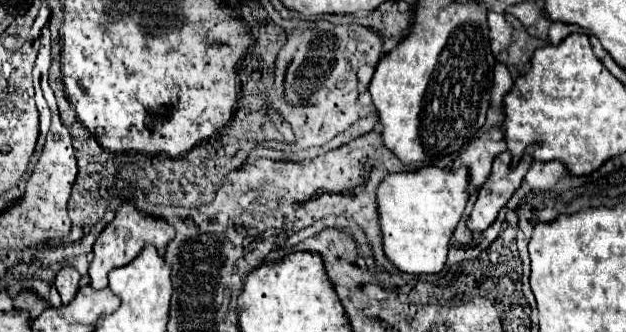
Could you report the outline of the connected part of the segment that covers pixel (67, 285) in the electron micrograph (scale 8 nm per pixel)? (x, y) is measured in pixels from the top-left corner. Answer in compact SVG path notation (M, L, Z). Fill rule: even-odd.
M63 268L55 278L55 286L61 294L63 304L69 304L79 290L79 272L75 268Z

